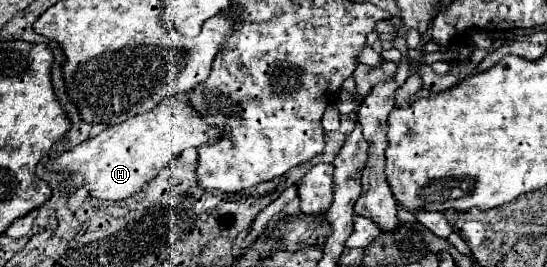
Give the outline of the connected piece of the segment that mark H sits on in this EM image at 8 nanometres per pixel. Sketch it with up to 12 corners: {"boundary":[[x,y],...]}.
{"boundary":[[188,96],[52,160],[94,198],[124,200],[222,128]]}

